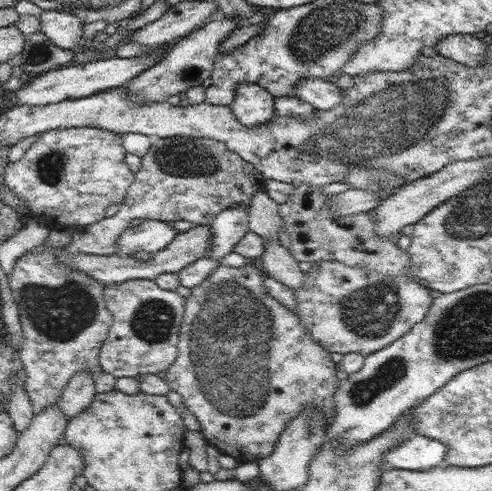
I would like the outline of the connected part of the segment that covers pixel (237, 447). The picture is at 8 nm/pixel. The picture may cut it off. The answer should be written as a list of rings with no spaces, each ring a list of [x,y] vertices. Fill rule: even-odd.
[[[220,263],[202,283],[191,288],[180,327],[178,356],[166,370],[171,391],[180,394],[186,408],[200,423],[200,430],[208,444],[239,463],[258,462],[258,459],[268,457],[288,421],[298,416],[308,403],[316,403],[320,407],[328,419],[326,426],[336,415],[334,391],[339,386],[338,365],[332,361],[322,343],[310,337],[298,314],[268,294],[264,285],[265,273],[257,263],[239,268]]]

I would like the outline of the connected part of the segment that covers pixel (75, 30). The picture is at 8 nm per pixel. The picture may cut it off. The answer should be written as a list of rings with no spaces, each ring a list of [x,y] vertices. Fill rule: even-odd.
[[[42,10],[40,31],[58,48],[73,50],[84,34],[84,24],[78,16],[66,10]]]

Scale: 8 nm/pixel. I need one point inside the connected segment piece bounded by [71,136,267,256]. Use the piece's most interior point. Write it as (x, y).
(181, 178)

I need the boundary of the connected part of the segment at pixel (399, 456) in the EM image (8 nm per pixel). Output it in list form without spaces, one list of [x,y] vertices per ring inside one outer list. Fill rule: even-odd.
[[[412,433],[410,439],[384,453],[384,465],[385,468],[421,471],[447,466],[444,460],[446,449],[442,442]]]

